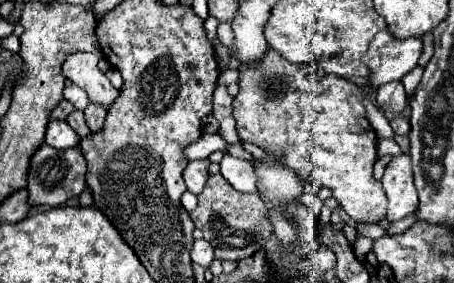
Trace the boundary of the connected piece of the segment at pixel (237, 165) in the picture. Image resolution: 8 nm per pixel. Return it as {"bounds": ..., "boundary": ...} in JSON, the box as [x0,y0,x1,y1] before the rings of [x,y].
{"bounds":[220,153,264,199],"boundary":[[[226,153],[224,159],[220,161],[220,173],[236,191],[256,193],[260,199],[264,199],[264,195],[260,195],[260,189],[256,183],[256,171],[250,161],[244,161]]]}

